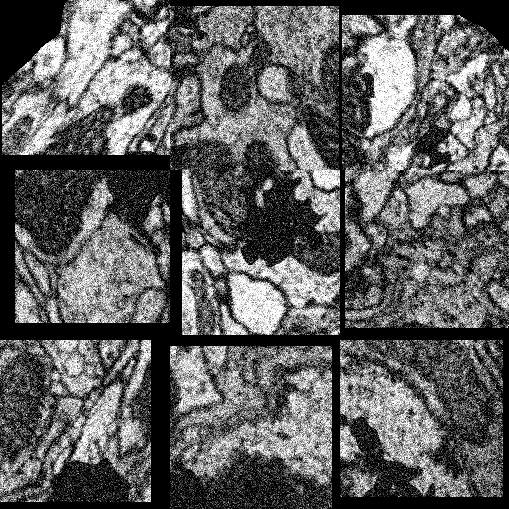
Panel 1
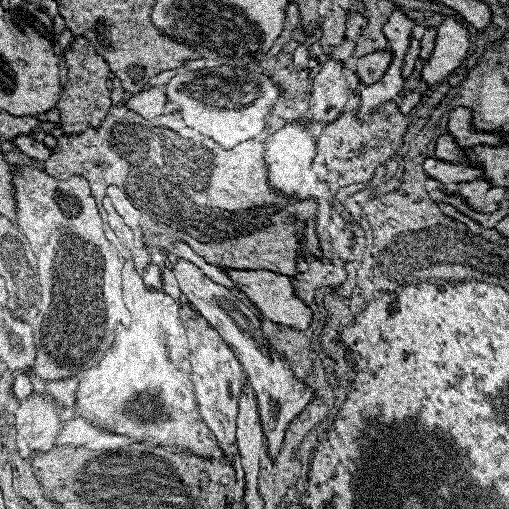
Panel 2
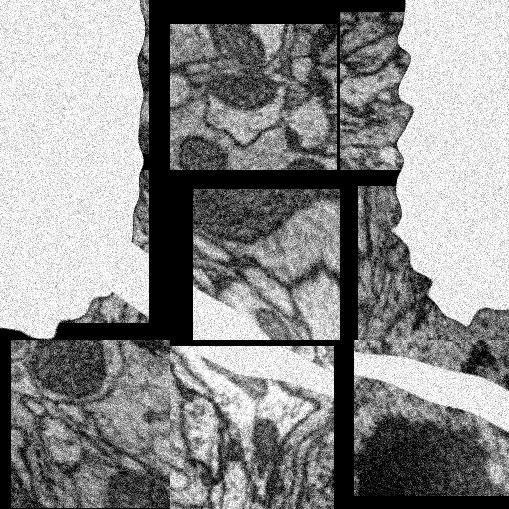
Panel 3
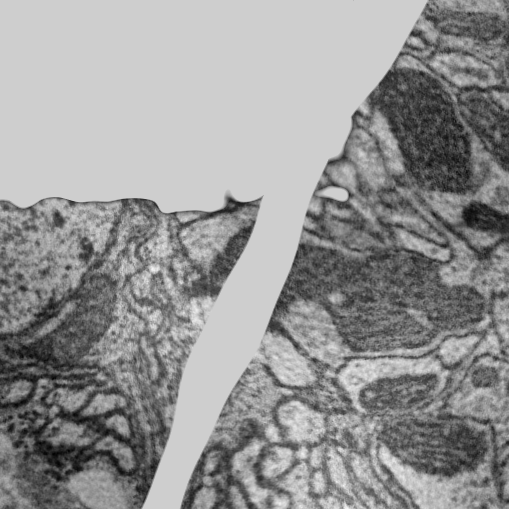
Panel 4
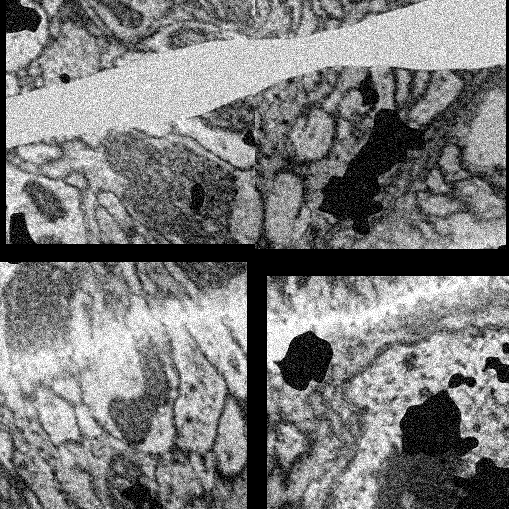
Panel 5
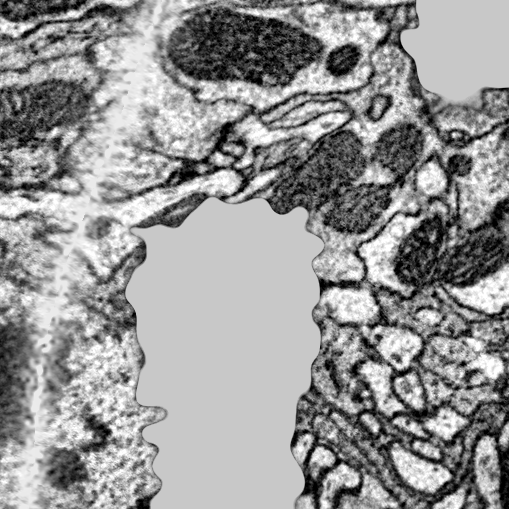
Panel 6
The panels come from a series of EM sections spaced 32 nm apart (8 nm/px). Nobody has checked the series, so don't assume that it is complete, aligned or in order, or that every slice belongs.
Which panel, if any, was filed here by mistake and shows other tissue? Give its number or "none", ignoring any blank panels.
none

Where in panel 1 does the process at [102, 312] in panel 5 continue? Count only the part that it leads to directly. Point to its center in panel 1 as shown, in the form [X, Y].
[100, 299]

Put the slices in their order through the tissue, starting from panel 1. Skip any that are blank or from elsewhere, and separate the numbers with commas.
1, 3, 6, 2, 4, 5

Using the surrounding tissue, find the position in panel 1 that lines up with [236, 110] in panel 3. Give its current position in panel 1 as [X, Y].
[315, 152]

